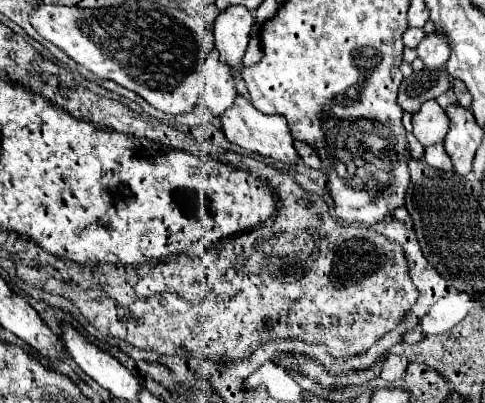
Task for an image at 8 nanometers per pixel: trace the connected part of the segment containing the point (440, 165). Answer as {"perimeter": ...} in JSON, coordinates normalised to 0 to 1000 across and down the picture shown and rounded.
{"perimeter":[[[899,355],[899,360],[887,360],[878,365],[874,375],[874,400],[899,419],[911,419],[911,424],[928,424],[932,419],[932,400],[915,370],[911,355]]]}

